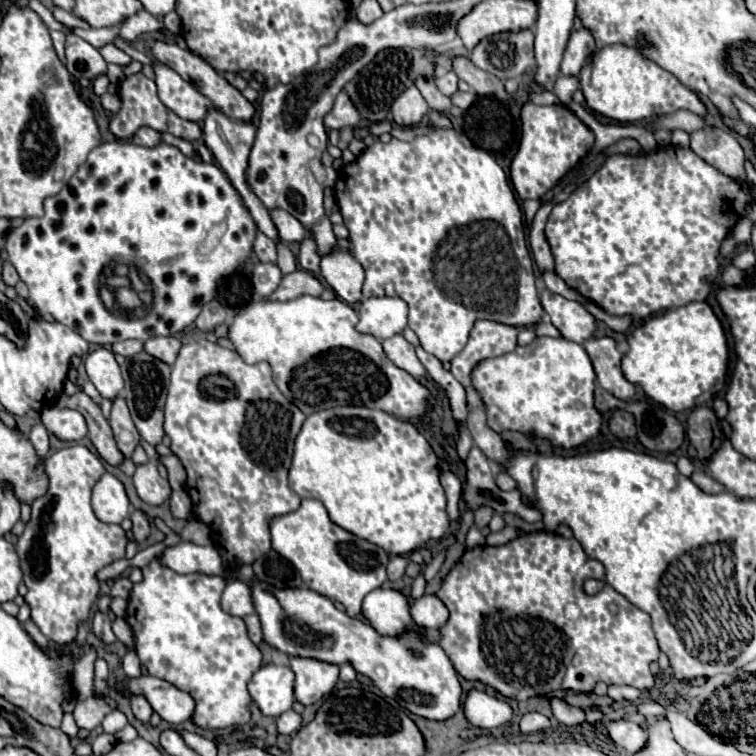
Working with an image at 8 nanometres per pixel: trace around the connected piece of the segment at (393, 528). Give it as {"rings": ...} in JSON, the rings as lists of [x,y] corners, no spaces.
{"rings":[[[346,405],[308,415],[296,437],[290,487],[300,497],[322,501],[330,519],[338,527],[382,547],[390,555],[412,553],[426,541],[440,539],[446,531],[446,497],[440,485],[436,453],[410,421],[398,419],[380,409]]]}

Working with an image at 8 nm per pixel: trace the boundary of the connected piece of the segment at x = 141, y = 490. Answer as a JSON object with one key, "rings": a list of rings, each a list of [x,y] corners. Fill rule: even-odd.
{"rings":[[[154,461],[138,465],[132,479],[134,479],[134,487],[140,499],[150,505],[160,505],[170,497],[170,485],[166,479],[160,477]]]}

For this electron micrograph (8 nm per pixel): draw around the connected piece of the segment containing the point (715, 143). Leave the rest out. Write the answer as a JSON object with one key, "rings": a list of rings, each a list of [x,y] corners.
{"rings":[[[706,127],[694,131],[690,135],[690,147],[700,155],[706,163],[722,171],[724,175],[732,175],[734,179],[746,179],[744,175],[744,151],[736,137],[718,127]]]}

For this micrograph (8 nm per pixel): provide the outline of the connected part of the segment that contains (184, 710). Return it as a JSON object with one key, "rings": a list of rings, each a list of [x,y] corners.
{"rings":[[[140,675],[140,677],[124,677],[124,681],[114,685],[116,693],[130,697],[144,697],[152,705],[152,709],[168,723],[176,725],[182,721],[188,721],[194,711],[194,701],[188,693],[172,687],[168,681],[152,677],[152,675]]]}

